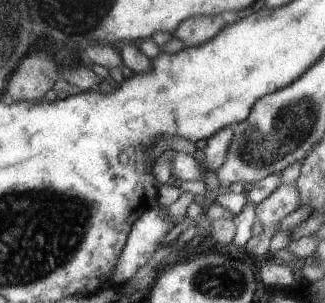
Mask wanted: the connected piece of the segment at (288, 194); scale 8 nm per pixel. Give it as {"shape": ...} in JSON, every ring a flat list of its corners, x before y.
{"shape":[[296,182,281,184,264,202,255,206,256,220,262,223,263,230,258,238,252,238,246,244,252,254,263,254,266,258,268,242,278,232,280,224,300,208,303,198,292,198,292,194,296,196]]}

